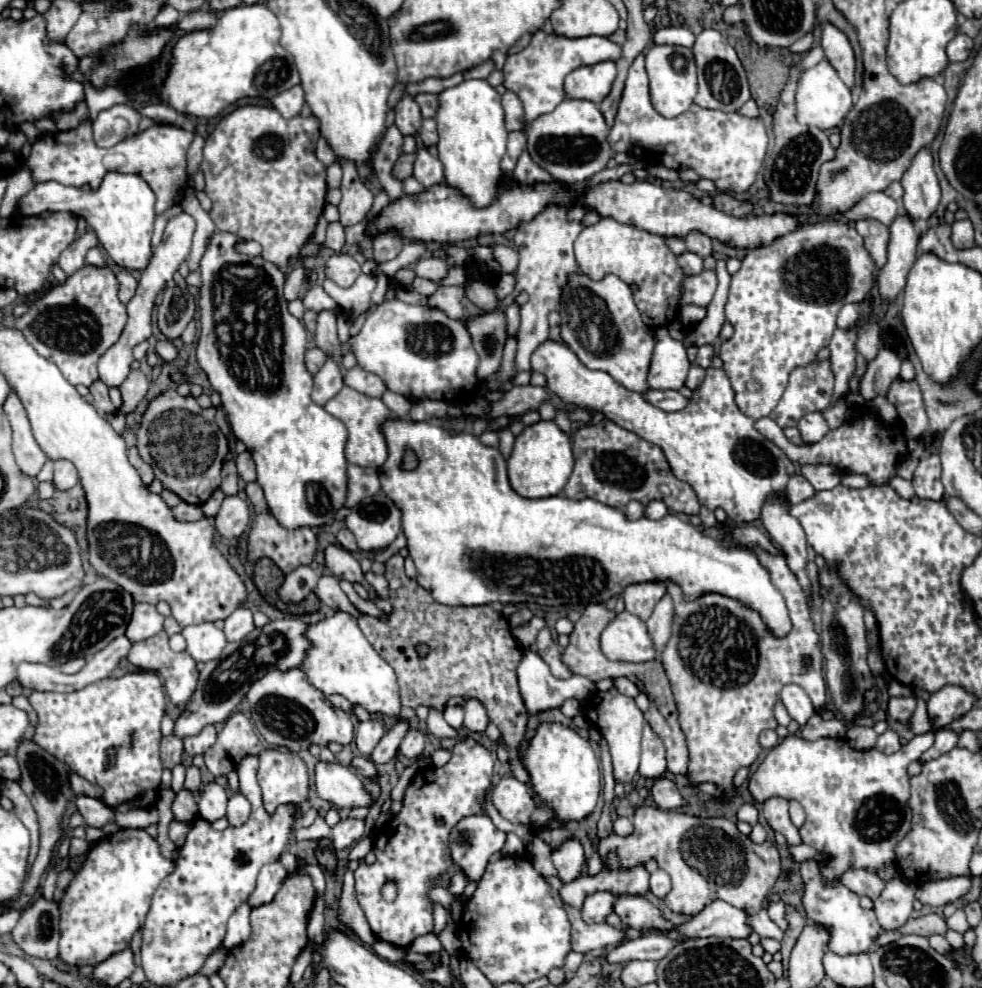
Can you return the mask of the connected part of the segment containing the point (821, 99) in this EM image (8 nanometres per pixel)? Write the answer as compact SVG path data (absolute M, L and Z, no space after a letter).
M823 59L821 63L817 63L811 69L805 69L805 73L801 73L799 83L797 83L797 117L803 125L813 125L819 129L833 129L837 125L843 123L843 117L847 115L847 111L851 109L851 91L849 87L839 79L837 71L833 69L833 65Z

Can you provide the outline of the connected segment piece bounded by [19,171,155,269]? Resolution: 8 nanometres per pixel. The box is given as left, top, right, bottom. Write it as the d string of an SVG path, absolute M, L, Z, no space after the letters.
M109 171L99 189L65 187L55 181L37 183L19 199L19 211L25 215L41 215L43 211L71 211L83 217L95 231L107 255L127 269L145 269L151 259L151 233L155 221L155 193L139 175Z

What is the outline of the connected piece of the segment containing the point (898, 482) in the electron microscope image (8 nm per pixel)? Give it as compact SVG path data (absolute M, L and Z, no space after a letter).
M893 477L889 485L895 489L895 493L897 493L899 497L905 497L905 499L913 499L913 497L915 497L915 493L913 493L913 485L911 485L911 481L907 481L907 479Z

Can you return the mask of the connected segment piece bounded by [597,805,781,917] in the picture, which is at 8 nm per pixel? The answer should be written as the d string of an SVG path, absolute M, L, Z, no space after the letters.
M635 807L633 825L637 827L629 837L611 833L599 841L597 853L605 867L605 857L617 853L621 857L621 869L631 869L647 859L655 859L659 869L667 871L673 889L665 897L665 905L683 915L697 915L705 905L715 899L723 899L733 907L755 915L761 911L761 903L771 893L775 881L781 875L779 851L773 843L753 843L749 835L743 835L729 819L701 819L677 811L663 811L659 807Z

